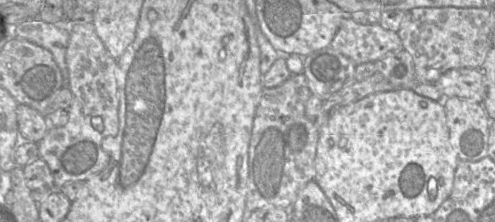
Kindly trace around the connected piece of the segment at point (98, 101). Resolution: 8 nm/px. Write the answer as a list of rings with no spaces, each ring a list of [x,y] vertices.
[[[93,23],[72,26],[65,58],[68,68],[68,88],[73,95],[71,106],[67,110],[69,119],[64,126],[49,129],[45,137],[37,143],[40,158],[48,164],[54,177],[56,189],[60,189],[70,182],[86,181],[105,169],[110,158],[109,154],[102,148],[102,142],[104,138],[116,136],[119,131],[117,60],[108,53],[97,35]]]

